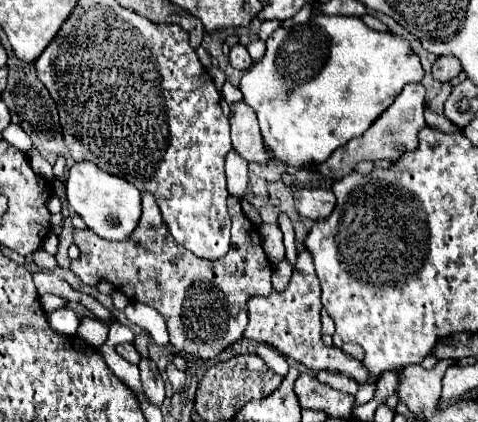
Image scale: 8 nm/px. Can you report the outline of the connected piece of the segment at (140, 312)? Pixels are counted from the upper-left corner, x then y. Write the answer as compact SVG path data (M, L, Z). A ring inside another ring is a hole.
M129 302L123 312L125 312L127 320L131 320L143 332L147 332L155 340L155 344L159 344L159 346L169 344L165 320L159 316L159 312L155 308L149 308L147 304L139 304L139 302Z

